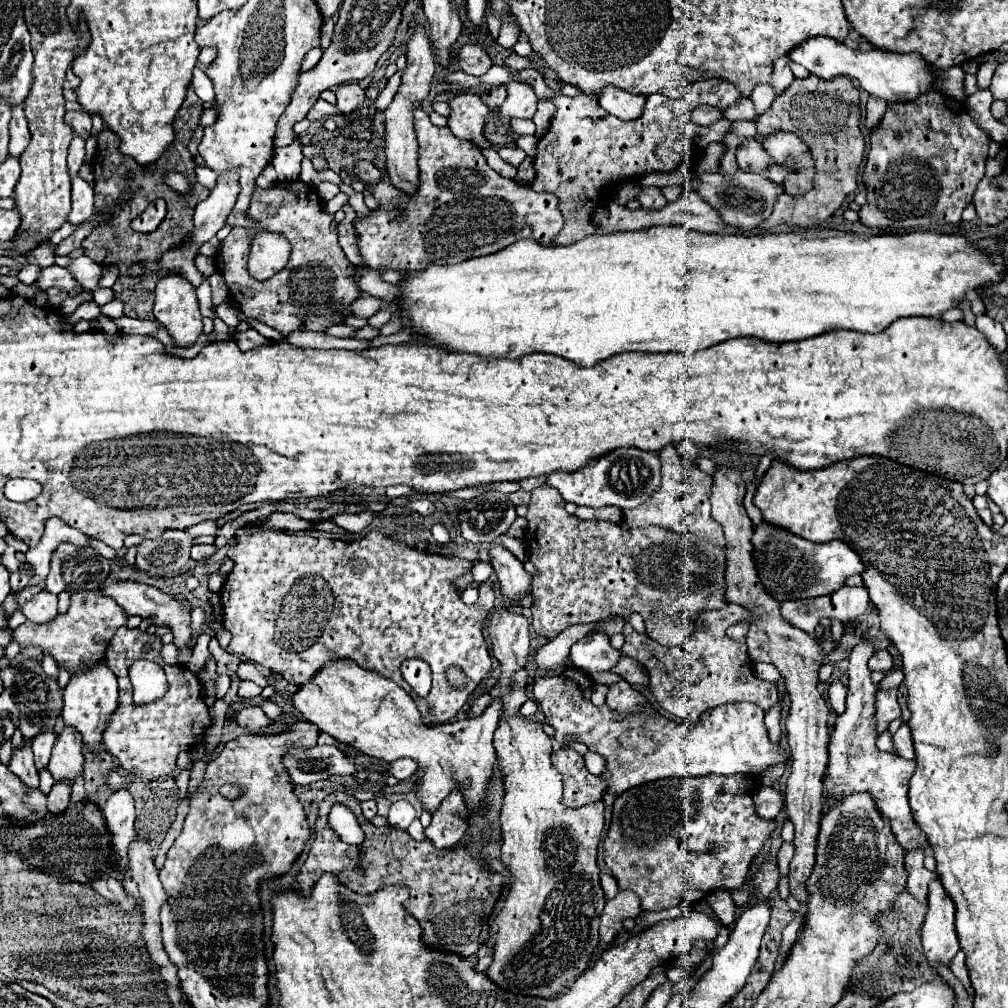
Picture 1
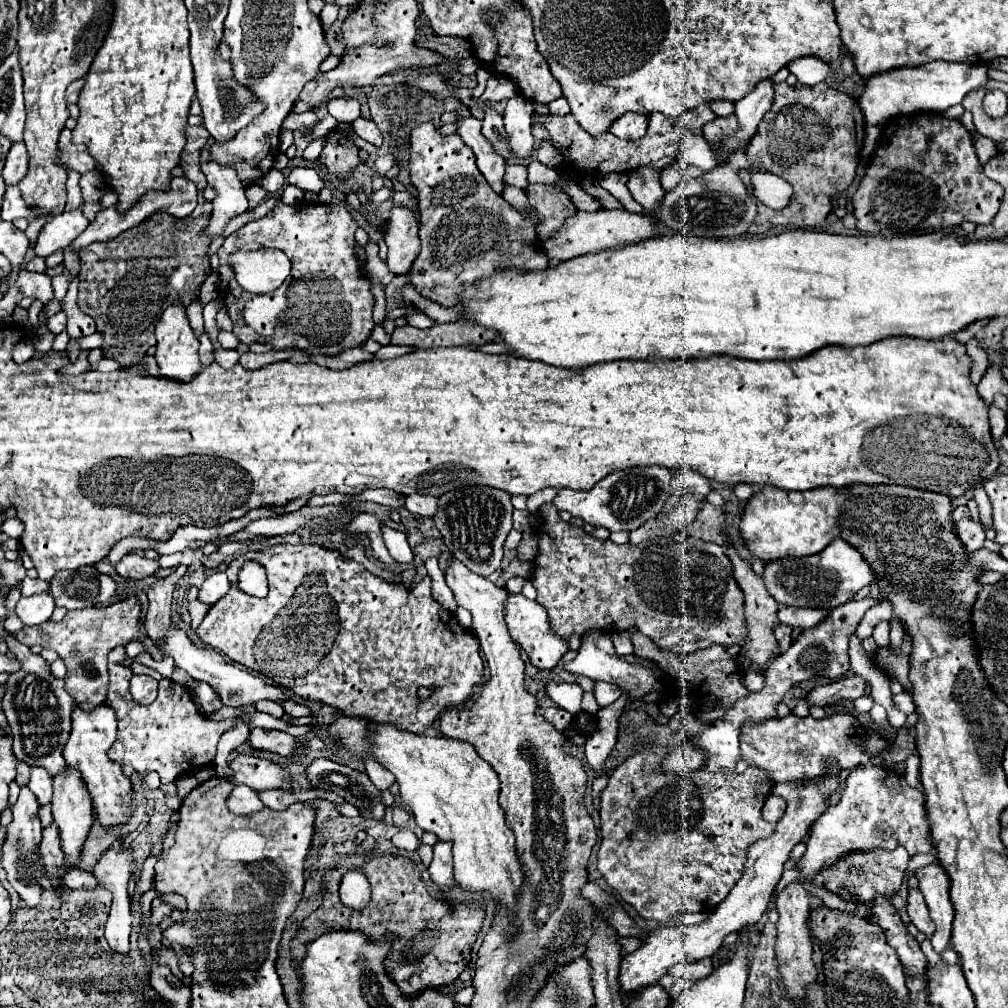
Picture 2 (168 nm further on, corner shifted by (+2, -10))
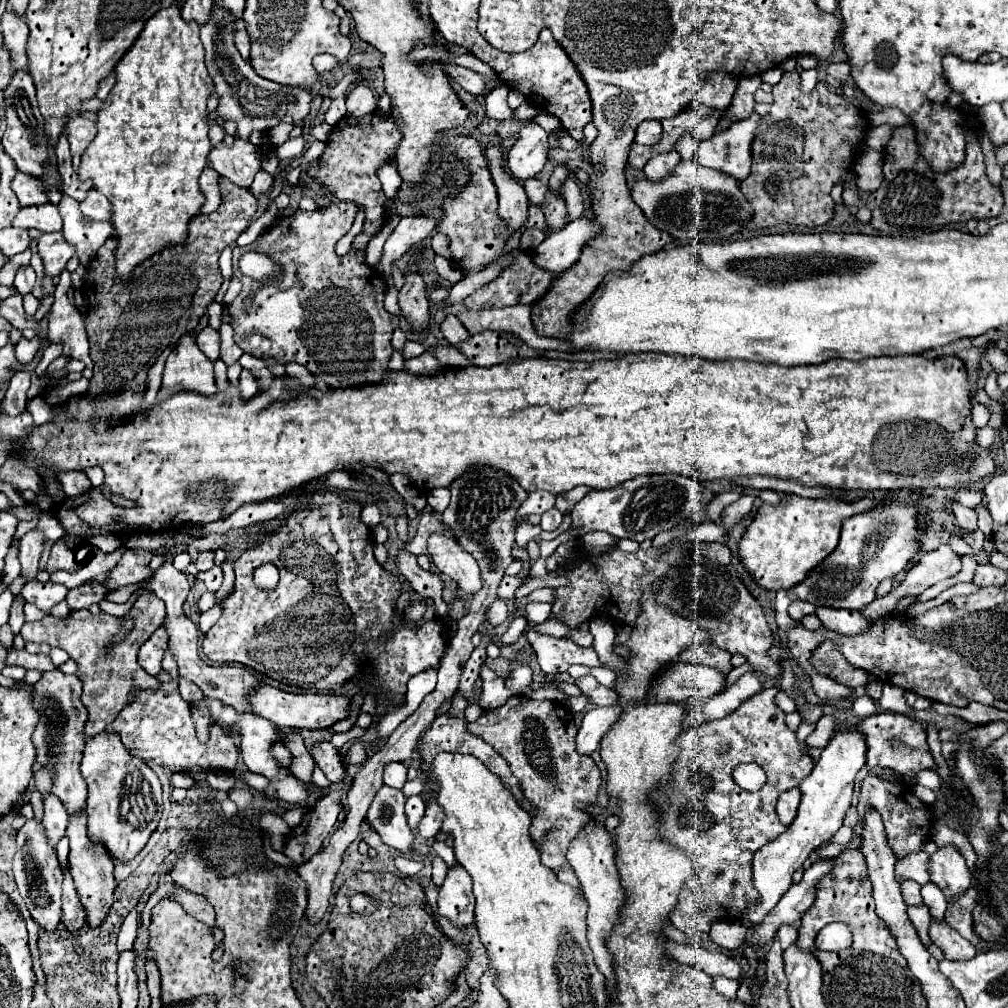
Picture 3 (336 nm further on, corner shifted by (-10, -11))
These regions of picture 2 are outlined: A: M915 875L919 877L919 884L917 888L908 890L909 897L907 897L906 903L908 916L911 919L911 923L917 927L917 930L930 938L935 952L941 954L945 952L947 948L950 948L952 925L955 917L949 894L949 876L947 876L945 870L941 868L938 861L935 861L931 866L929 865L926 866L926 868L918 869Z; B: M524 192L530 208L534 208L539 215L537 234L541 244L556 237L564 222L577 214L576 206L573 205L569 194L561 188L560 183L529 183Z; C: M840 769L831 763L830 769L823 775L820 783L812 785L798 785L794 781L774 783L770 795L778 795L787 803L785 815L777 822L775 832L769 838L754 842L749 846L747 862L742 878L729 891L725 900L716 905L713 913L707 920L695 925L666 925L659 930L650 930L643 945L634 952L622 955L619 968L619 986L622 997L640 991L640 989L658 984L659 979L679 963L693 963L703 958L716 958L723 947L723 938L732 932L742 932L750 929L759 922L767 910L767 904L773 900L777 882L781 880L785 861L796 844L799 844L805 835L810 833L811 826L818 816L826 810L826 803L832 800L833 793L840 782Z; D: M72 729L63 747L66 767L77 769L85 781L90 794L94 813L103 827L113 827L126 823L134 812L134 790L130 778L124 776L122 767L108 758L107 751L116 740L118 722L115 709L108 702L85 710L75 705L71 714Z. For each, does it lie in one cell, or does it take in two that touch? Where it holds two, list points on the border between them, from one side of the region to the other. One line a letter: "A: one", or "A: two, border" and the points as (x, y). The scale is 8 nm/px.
A: two, border (918, 887), (924, 897), (929, 917), (935, 927), (930, 937)
B: one
C: one
D: one

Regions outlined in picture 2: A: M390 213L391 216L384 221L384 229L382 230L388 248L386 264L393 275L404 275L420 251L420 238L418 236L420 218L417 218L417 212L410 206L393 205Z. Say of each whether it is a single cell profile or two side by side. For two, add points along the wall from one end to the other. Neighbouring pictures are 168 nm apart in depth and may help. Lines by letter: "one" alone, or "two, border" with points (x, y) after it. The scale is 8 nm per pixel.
A: one

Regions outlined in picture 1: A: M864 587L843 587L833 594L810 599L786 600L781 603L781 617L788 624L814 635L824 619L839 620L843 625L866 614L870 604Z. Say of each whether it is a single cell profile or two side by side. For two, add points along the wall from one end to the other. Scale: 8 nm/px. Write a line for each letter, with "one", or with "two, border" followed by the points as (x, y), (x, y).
A: one

